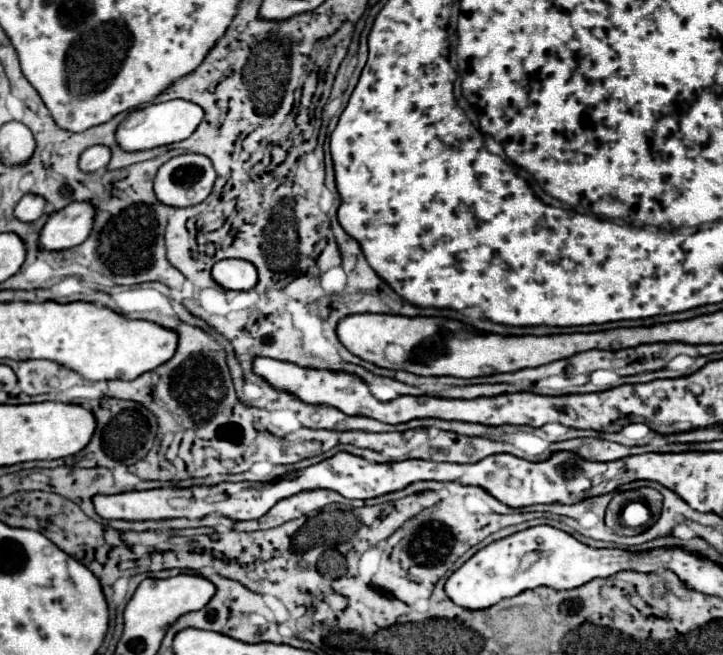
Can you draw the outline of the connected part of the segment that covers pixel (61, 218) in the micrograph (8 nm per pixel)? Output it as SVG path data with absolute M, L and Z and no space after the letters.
M73 201L45 223L39 243L47 251L61 251L81 245L93 229L95 207L89 201Z

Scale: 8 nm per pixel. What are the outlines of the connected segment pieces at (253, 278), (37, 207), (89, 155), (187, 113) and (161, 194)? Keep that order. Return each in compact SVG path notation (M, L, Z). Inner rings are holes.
M223 259L213 265L213 279L225 289L247 291L257 285L257 271L253 263L245 259Z
M27 193L15 207L15 217L21 221L35 221L43 215L43 207L45 207L45 199L41 195L31 195Z
M95 145L95 147L89 147L81 153L79 167L87 173L93 173L93 171L105 169L109 159L111 159L111 149L107 145Z
M185 99L153 103L143 109L131 111L123 119L123 123L117 127L117 143L125 151L141 151L141 149L153 149L153 147L177 143L177 141L187 139L197 129L197 125L203 121L203 115L205 115L205 111L197 103L191 103Z
M183 153L161 165L155 177L155 195L171 207L197 205L211 193L215 177L209 157Z

